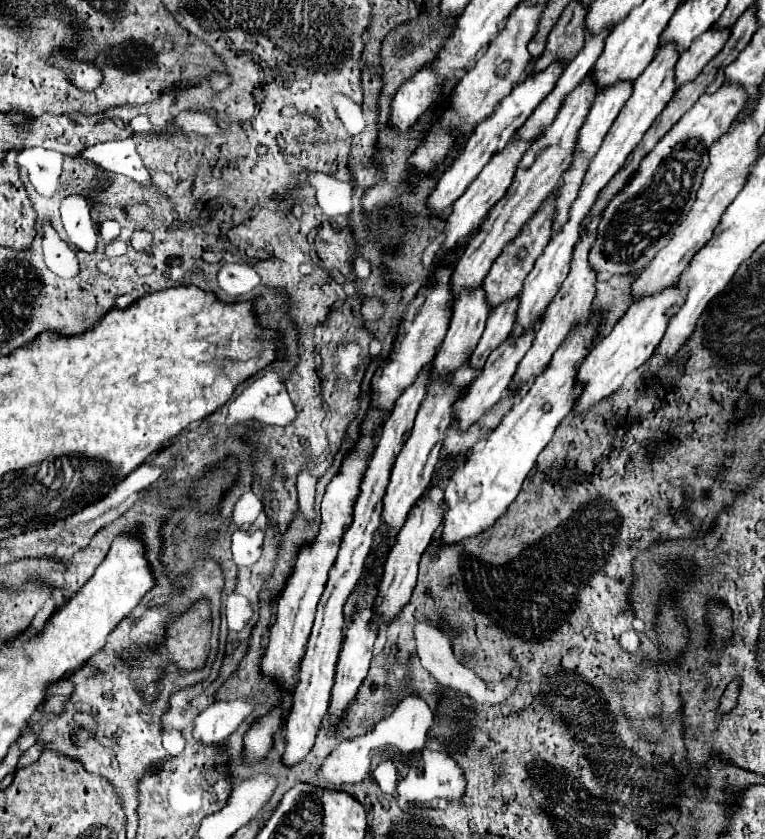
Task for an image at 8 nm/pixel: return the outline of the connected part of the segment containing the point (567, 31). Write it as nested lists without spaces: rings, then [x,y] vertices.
[[[569,2],[561,18],[553,26],[545,50],[531,70],[531,76],[543,72],[553,62],[561,62],[563,66],[567,66],[581,52],[581,46],[585,44],[585,34],[581,34],[581,18],[585,18],[585,6]]]

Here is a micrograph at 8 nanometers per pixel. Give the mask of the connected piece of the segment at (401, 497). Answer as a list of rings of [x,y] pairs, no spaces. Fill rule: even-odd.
[[[437,390],[437,394],[427,394],[427,398],[421,402],[415,426],[391,470],[391,480],[383,498],[383,524],[393,522],[395,526],[403,526],[413,502],[425,492],[425,486],[429,486],[439,464],[439,450],[443,446],[445,432],[451,422],[449,402],[453,402],[453,390]]]

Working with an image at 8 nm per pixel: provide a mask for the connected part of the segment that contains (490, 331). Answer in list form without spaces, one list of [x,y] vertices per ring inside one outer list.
[[[517,298],[515,300],[509,300],[501,306],[497,306],[489,318],[487,318],[487,326],[485,326],[485,332],[475,348],[475,352],[471,354],[469,358],[469,366],[475,368],[475,370],[481,370],[481,366],[485,364],[487,356],[497,348],[501,346],[501,342],[507,340],[509,336],[509,326],[513,326],[513,310],[517,310]]]

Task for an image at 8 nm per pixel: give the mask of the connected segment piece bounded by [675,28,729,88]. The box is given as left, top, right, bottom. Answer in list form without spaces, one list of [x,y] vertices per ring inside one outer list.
[[[707,30],[697,42],[693,42],[691,50],[685,50],[681,58],[675,64],[675,86],[683,86],[687,82],[693,82],[701,70],[713,60],[713,56],[721,50],[725,44],[725,38],[729,38],[729,30]]]

